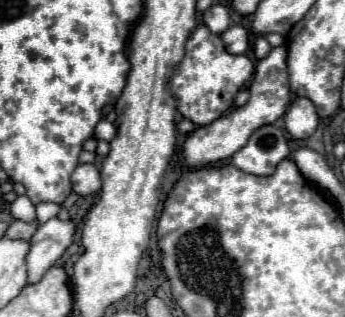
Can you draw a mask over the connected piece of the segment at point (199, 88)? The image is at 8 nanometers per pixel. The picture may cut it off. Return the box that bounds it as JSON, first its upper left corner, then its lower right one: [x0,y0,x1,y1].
[170,24,254,126]

